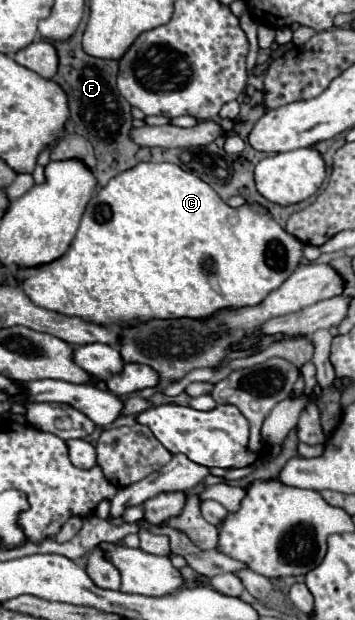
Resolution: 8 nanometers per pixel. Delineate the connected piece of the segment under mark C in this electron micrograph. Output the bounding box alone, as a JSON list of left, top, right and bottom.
[16,162,304,326]

